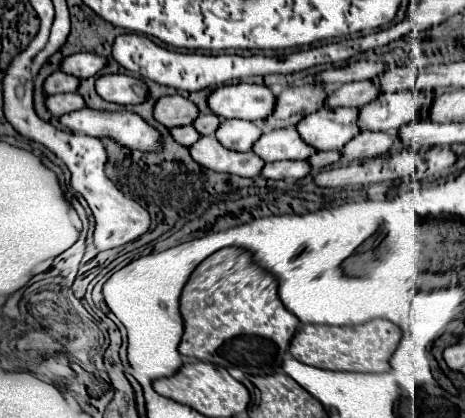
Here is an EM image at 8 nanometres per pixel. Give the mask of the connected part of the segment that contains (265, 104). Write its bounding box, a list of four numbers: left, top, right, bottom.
[208,84,276,122]

